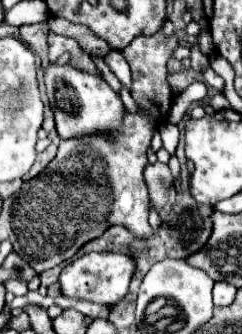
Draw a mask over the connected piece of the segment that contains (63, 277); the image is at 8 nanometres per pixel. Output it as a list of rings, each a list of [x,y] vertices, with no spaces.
[[[90,252],[72,260],[60,274],[60,292],[66,298],[78,298],[96,302],[102,306],[114,306],[128,294],[128,284],[134,272],[134,260],[128,254],[114,252]]]

